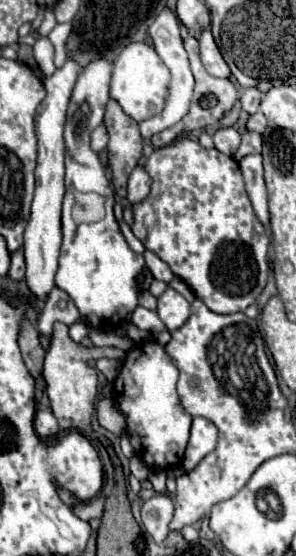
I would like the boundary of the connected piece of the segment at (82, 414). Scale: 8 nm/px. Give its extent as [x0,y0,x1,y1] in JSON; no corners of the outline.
[42,323,98,435]

